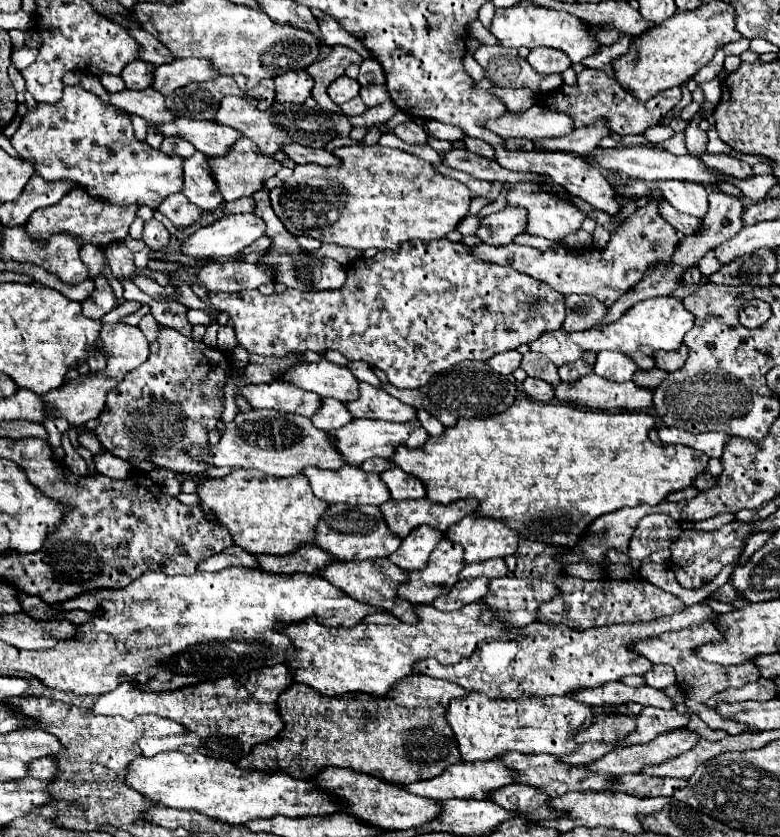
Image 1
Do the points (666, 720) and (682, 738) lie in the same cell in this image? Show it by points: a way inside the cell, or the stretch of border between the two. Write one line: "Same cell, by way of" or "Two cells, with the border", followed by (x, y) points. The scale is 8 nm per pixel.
Two cells, with the border (621, 744), (624, 746), (647, 744), (661, 733), (687, 728)

